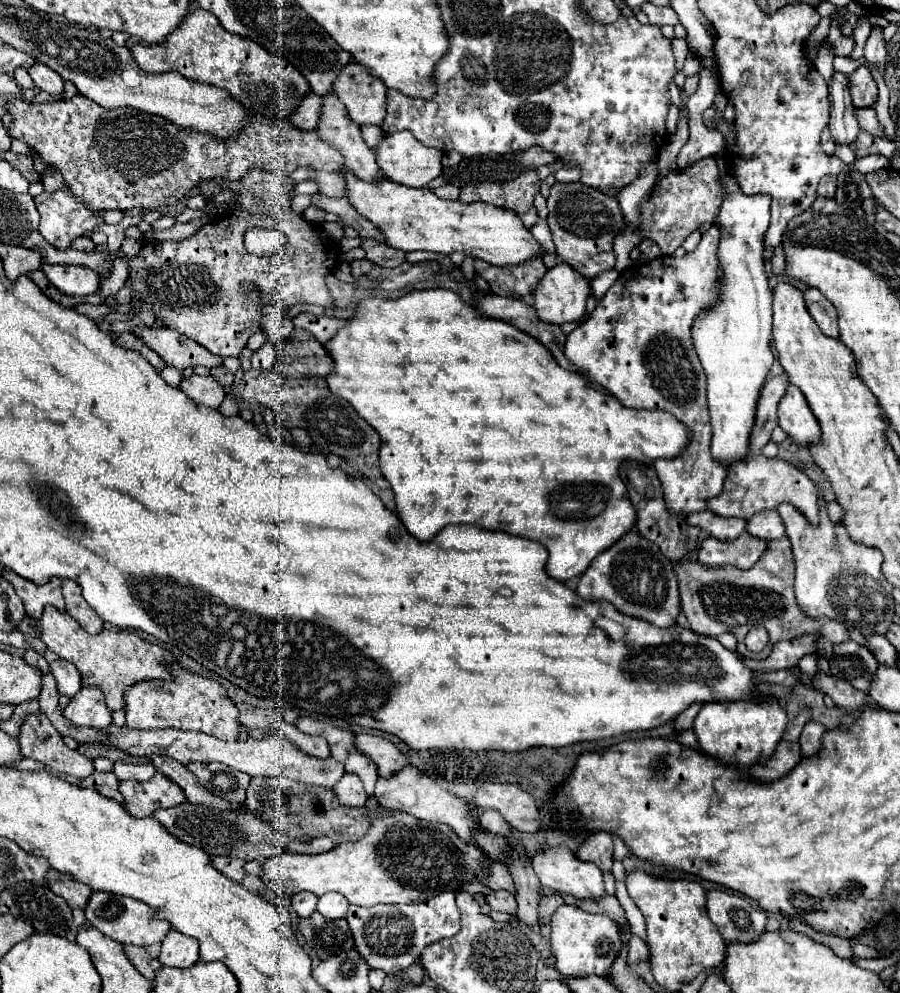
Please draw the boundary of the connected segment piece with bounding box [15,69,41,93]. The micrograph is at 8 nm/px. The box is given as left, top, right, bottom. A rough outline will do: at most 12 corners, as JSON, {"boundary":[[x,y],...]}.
{"boundary":[[15,69],[15,81],[21,89],[41,91],[33,85],[25,69]]}

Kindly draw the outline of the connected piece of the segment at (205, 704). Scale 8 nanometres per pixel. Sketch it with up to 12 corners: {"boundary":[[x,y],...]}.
{"boundary":[[175,681],[125,693],[127,727],[237,739],[239,711],[217,681]]}

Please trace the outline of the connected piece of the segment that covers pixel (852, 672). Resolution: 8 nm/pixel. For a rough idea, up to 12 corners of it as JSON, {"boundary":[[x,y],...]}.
{"boundary":[[855,641],[833,645],[831,673],[867,693],[879,661]]}

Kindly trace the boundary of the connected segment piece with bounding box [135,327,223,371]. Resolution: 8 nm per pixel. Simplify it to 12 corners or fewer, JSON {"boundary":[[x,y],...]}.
{"boundary":[[135,329],[179,371],[221,367],[223,359],[173,329]]}

